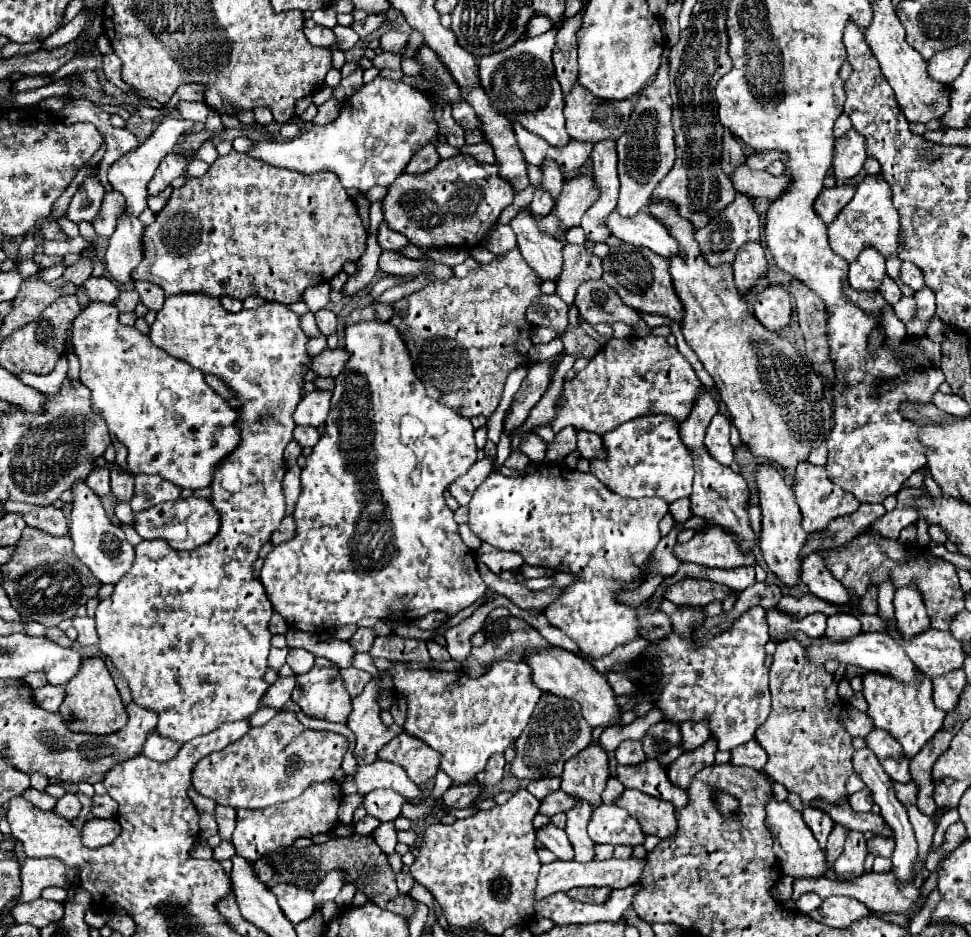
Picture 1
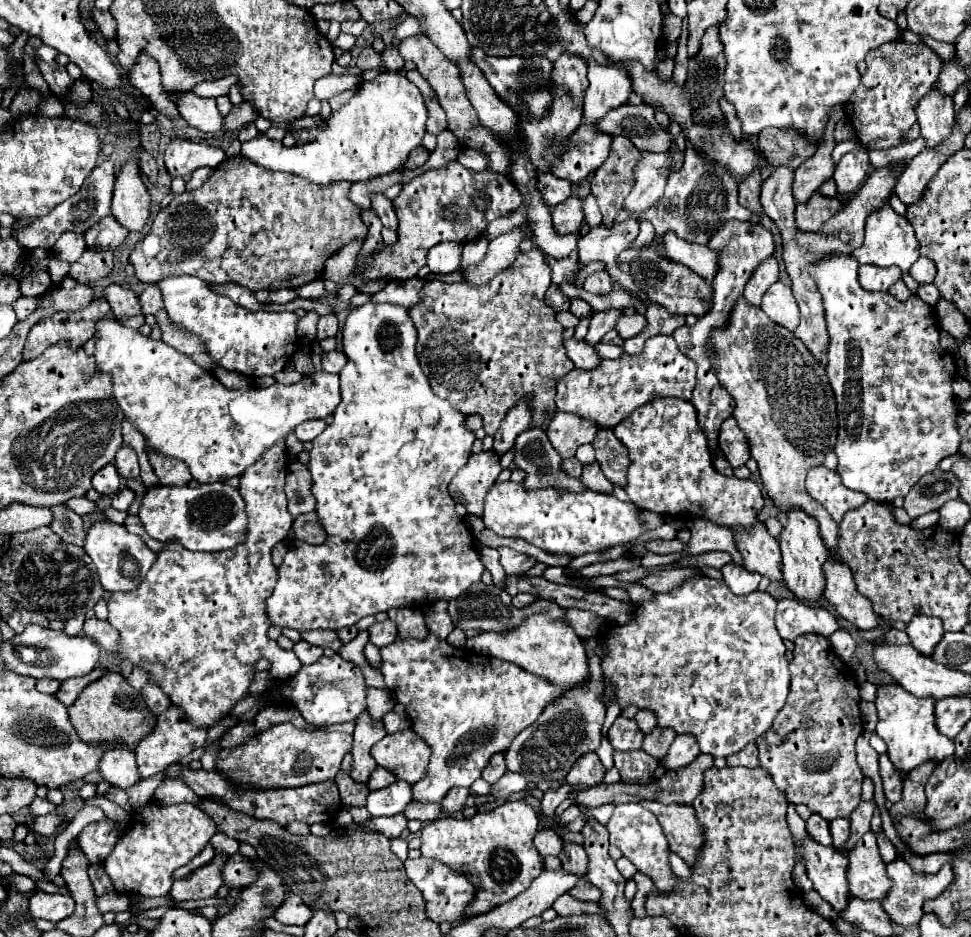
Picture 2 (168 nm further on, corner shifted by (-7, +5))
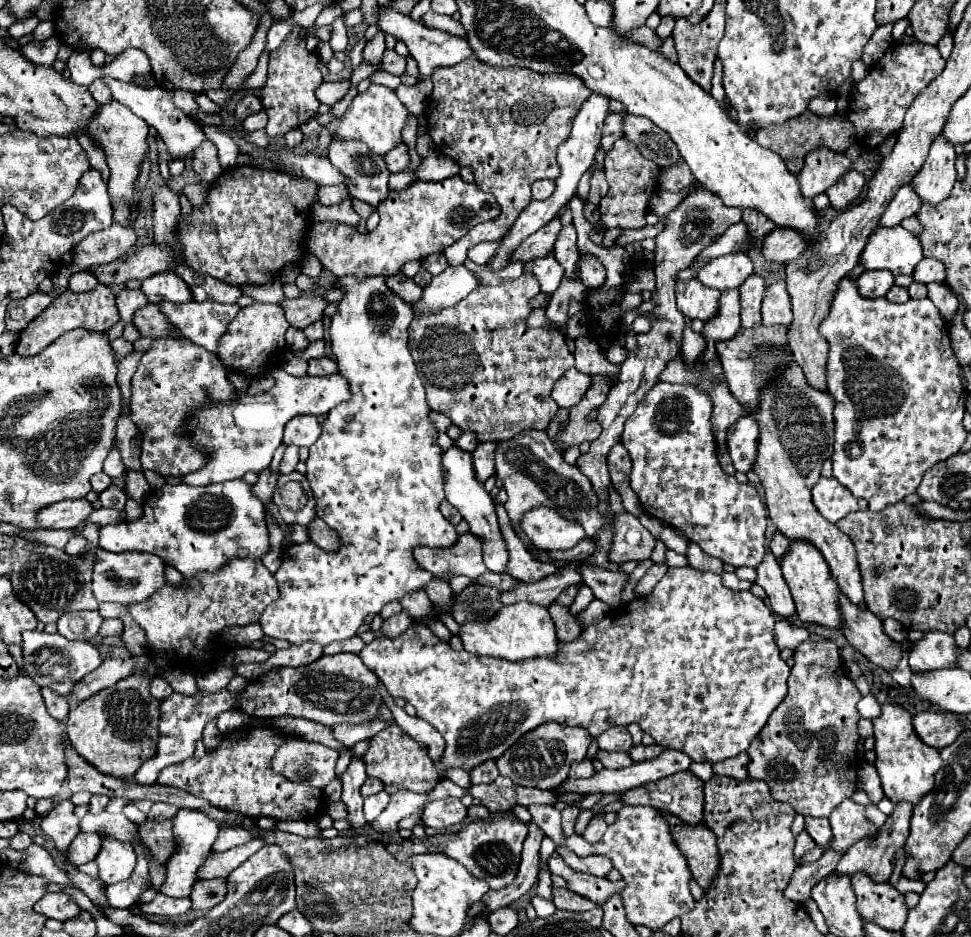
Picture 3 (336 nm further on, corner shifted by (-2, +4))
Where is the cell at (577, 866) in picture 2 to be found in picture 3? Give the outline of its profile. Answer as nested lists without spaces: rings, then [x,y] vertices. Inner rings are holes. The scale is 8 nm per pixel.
[[[559,853],[551,855],[549,869],[551,869],[551,873],[561,875],[567,881],[571,891],[587,897],[599,906],[603,905],[611,895],[623,891],[626,886],[623,879],[612,882],[606,877],[596,877],[587,873],[581,873],[581,871],[575,871],[575,869],[571,869],[563,861],[563,857]]]

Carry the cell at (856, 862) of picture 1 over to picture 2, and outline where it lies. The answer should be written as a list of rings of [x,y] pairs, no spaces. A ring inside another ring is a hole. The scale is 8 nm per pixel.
[[[874,832],[860,838],[856,848],[848,854],[848,860],[848,882],[852,896],[882,902],[884,894],[888,894],[892,886],[892,880],[886,876],[886,864],[880,858]]]

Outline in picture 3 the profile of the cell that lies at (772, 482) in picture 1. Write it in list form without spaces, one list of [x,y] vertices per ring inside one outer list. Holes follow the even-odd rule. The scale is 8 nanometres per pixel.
[[[793,539],[789,545],[789,551],[781,557],[779,565],[783,569],[783,577],[793,595],[799,619],[805,623],[817,623],[817,625],[825,625],[825,627],[841,627],[839,601],[837,601],[839,587],[831,579],[831,571],[827,567],[823,555],[819,555],[819,549],[805,539]]]

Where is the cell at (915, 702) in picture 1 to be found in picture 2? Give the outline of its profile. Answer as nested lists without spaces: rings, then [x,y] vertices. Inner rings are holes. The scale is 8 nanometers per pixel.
[[[888,684],[878,688],[878,698],[874,704],[878,708],[878,726],[874,732],[886,742],[886,754],[898,770],[910,772],[924,762],[940,764],[944,758],[954,754],[954,742],[942,736],[934,724],[936,700],[932,702],[932,698],[916,698],[914,694],[908,694],[900,684]]]

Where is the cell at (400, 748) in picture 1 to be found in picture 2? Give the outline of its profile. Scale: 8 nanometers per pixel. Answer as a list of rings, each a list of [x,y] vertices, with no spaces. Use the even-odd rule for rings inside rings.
[[[412,728],[386,734],[380,742],[372,746],[372,756],[378,766],[392,770],[396,778],[406,780],[410,784],[424,778],[428,760],[430,760],[430,746],[416,736]]]

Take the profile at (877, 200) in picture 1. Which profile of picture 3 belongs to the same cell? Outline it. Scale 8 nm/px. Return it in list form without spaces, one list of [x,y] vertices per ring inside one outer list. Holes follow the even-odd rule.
[[[879,225],[861,253],[861,265],[865,269],[887,269],[893,275],[911,275],[915,265],[923,259],[919,239],[897,227]]]

